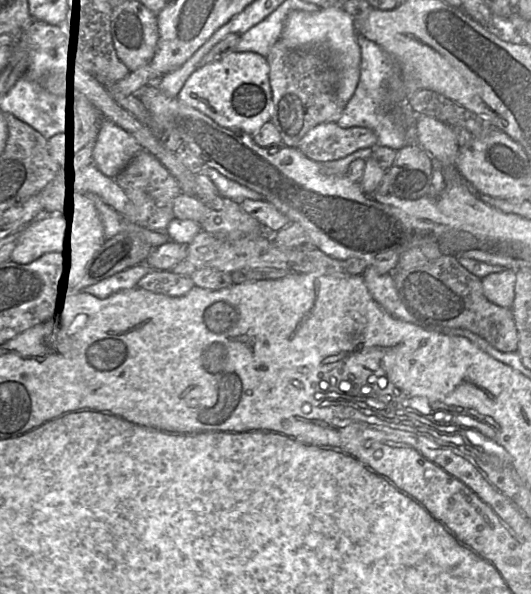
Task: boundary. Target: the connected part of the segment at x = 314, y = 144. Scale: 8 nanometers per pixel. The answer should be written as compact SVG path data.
M322 123L309 130L296 148L309 159L324 163L344 158L362 148L373 148L376 143L377 136L369 128L344 129L336 123Z

